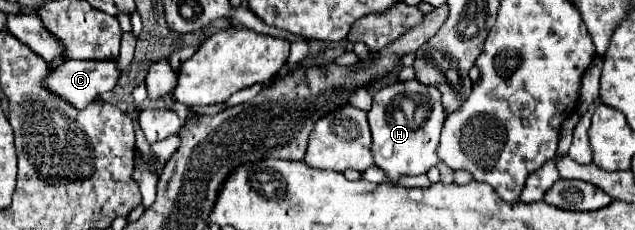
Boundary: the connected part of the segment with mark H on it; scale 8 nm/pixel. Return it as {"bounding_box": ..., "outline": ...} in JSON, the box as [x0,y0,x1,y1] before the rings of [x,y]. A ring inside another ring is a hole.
{"bounding_box":[369,82,445,182],"outline":[[[395,82],[391,86],[381,88],[373,96],[373,106],[369,110],[369,126],[371,126],[371,154],[375,166],[381,168],[391,182],[397,182],[403,176],[425,174],[431,166],[439,162],[437,148],[439,136],[445,122],[445,112],[441,106],[439,90],[435,86],[423,86],[419,82]],[[403,104],[413,104],[411,110],[403,108]]]}

